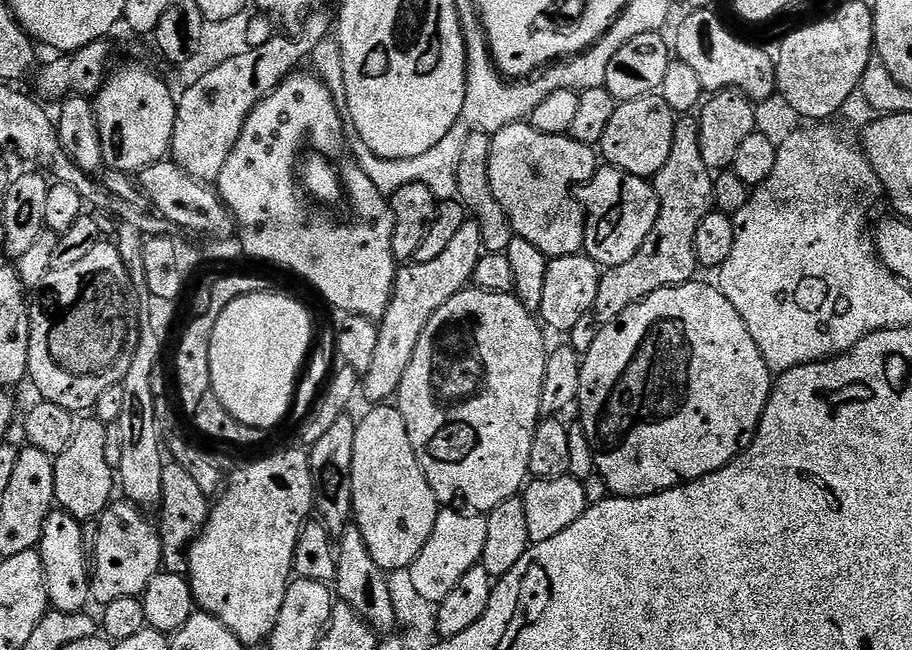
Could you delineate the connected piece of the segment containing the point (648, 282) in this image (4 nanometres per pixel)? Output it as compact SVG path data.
M692 114L681 115L674 126L670 158L666 158L666 166L662 166L654 177L656 197L660 200L656 225L630 262L622 262L622 266L609 268L601 275L598 298L592 307L597 325L610 323L627 308L641 304L658 290L677 288L695 277L692 275L698 272L698 265L694 254L694 234L698 234L702 218L713 211L713 179L713 169L702 162L699 119Z

